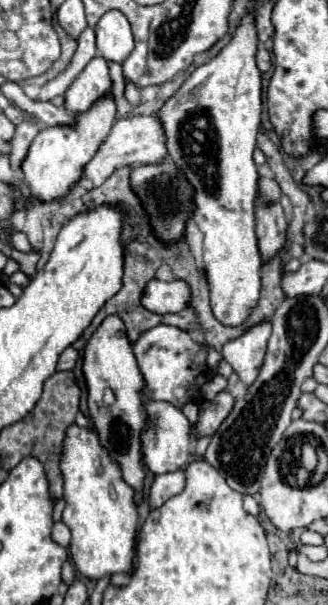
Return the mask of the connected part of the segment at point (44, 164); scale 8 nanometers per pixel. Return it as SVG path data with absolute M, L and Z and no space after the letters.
M106 93L88 111L78 113L74 125L46 127L38 133L34 145L30 145L26 161L22 163L24 183L28 185L34 201L48 203L64 197L70 191L70 187L80 179L82 167L94 157L100 143L110 133L114 119L116 119L116 103L112 93Z

